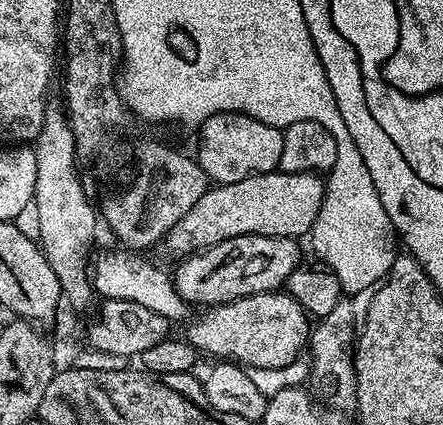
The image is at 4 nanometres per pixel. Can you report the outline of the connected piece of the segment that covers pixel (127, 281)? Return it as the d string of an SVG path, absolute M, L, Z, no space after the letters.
M118 249L119 251L107 251L104 255L94 256L93 259L93 287L100 291L103 299L124 299L133 301L137 305L145 305L145 309L153 309L153 313L161 313L161 317L172 321L187 321L192 318L192 304L186 303L177 293L173 275L170 270L162 271L154 267L142 254Z

